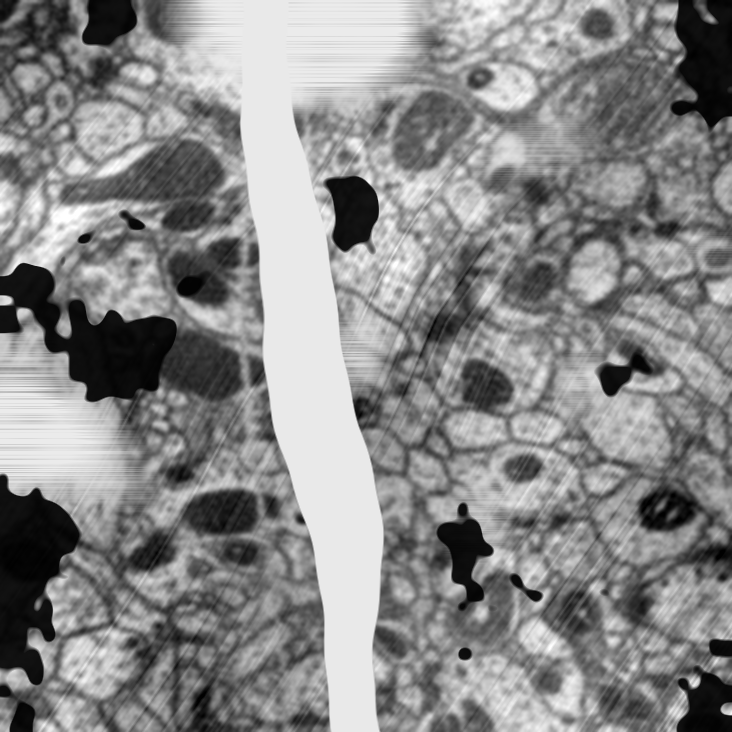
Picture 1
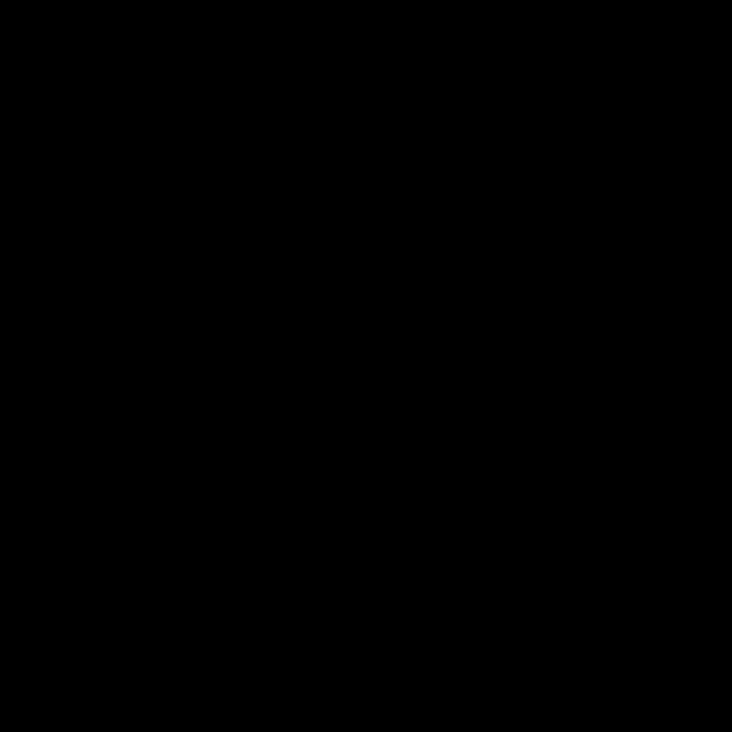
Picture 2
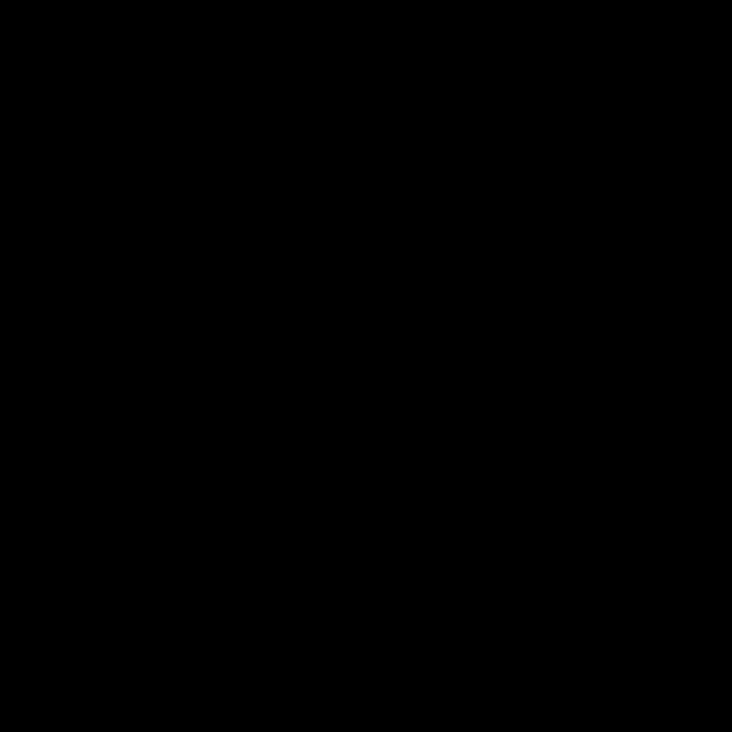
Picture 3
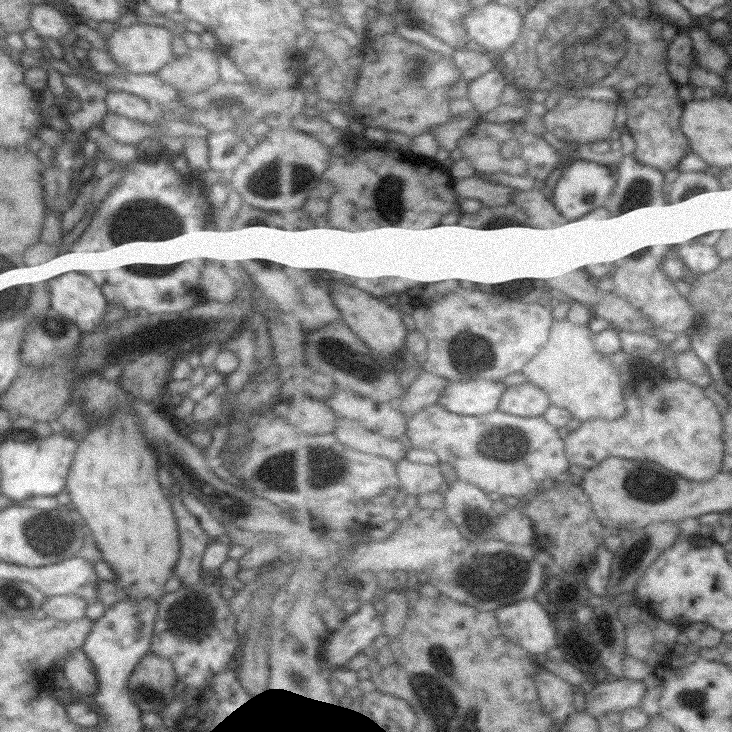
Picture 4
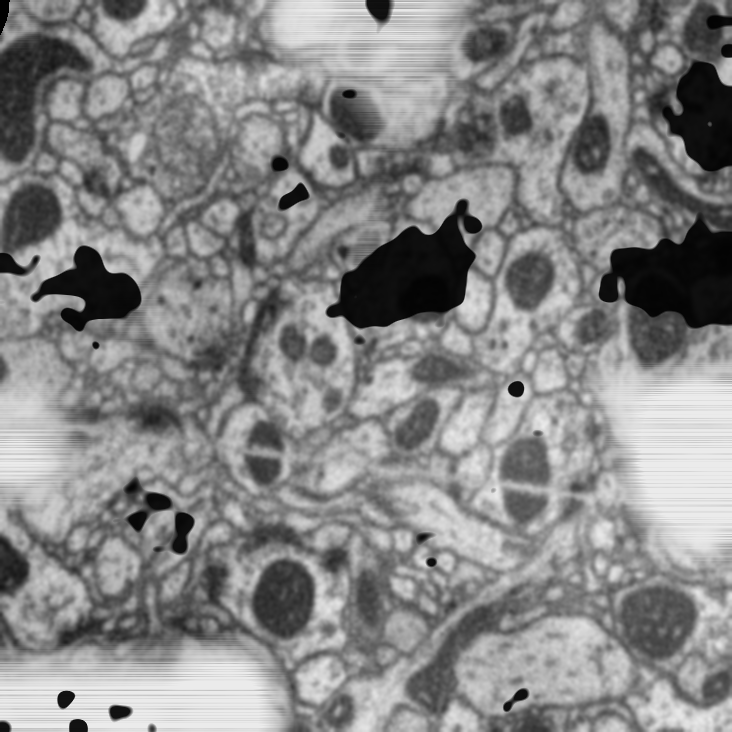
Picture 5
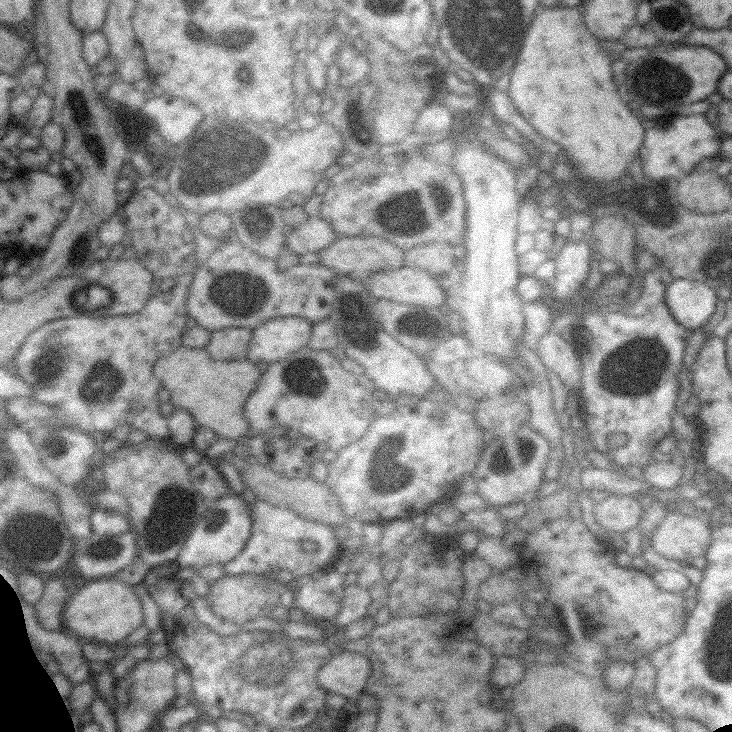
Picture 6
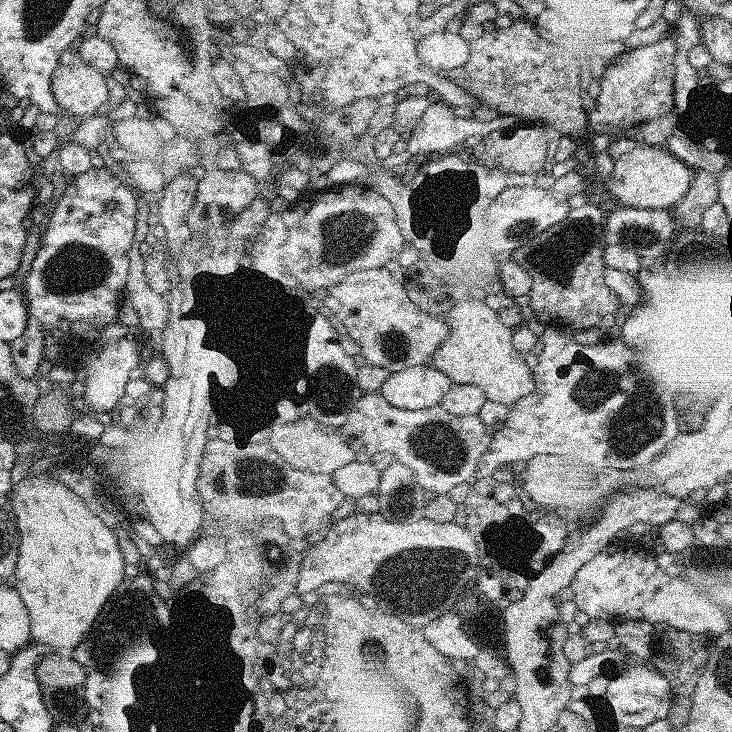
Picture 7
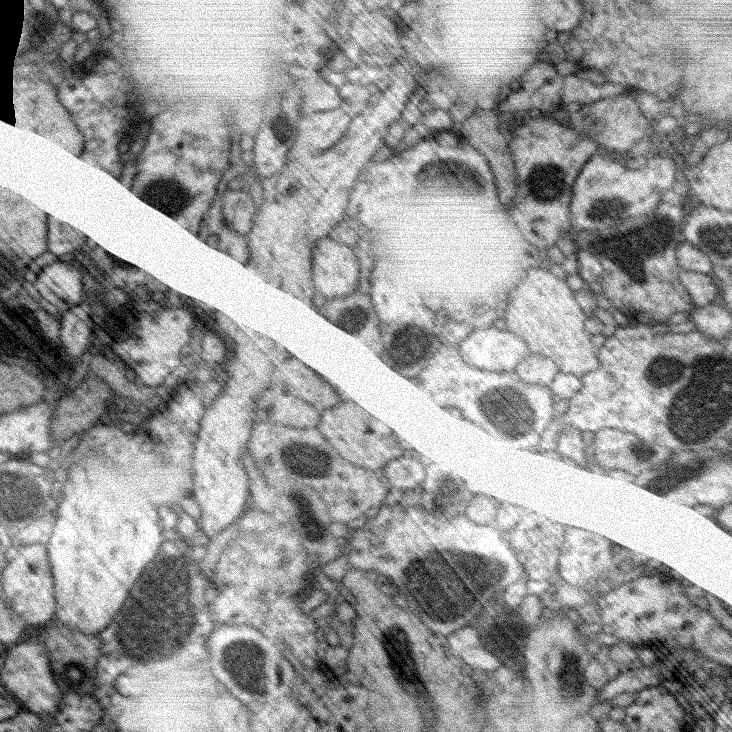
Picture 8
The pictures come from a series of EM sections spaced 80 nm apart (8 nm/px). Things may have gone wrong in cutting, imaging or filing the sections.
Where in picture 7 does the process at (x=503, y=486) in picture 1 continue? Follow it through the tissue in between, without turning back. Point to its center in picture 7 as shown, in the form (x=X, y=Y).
(x=444, y=450)

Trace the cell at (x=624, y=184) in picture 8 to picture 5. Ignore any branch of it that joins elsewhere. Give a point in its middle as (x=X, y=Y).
(x=328, y=158)

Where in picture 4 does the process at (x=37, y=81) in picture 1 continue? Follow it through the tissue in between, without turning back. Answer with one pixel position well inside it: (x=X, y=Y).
(x=46, y=21)

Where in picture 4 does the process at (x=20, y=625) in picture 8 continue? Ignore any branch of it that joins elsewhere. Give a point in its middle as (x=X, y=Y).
(x=77, y=669)

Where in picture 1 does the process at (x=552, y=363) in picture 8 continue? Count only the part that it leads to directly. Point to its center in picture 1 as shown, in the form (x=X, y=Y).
(x=538, y=427)

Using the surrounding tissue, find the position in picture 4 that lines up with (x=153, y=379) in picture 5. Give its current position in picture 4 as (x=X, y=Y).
(x=337, y=58)

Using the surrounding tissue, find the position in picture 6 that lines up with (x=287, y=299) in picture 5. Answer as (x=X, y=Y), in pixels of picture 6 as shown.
(x=366, y=501)

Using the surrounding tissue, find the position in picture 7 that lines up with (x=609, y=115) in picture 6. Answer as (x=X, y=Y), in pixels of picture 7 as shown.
(x=32, y=518)

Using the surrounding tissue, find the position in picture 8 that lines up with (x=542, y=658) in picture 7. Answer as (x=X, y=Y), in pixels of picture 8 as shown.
(x=563, y=676)

